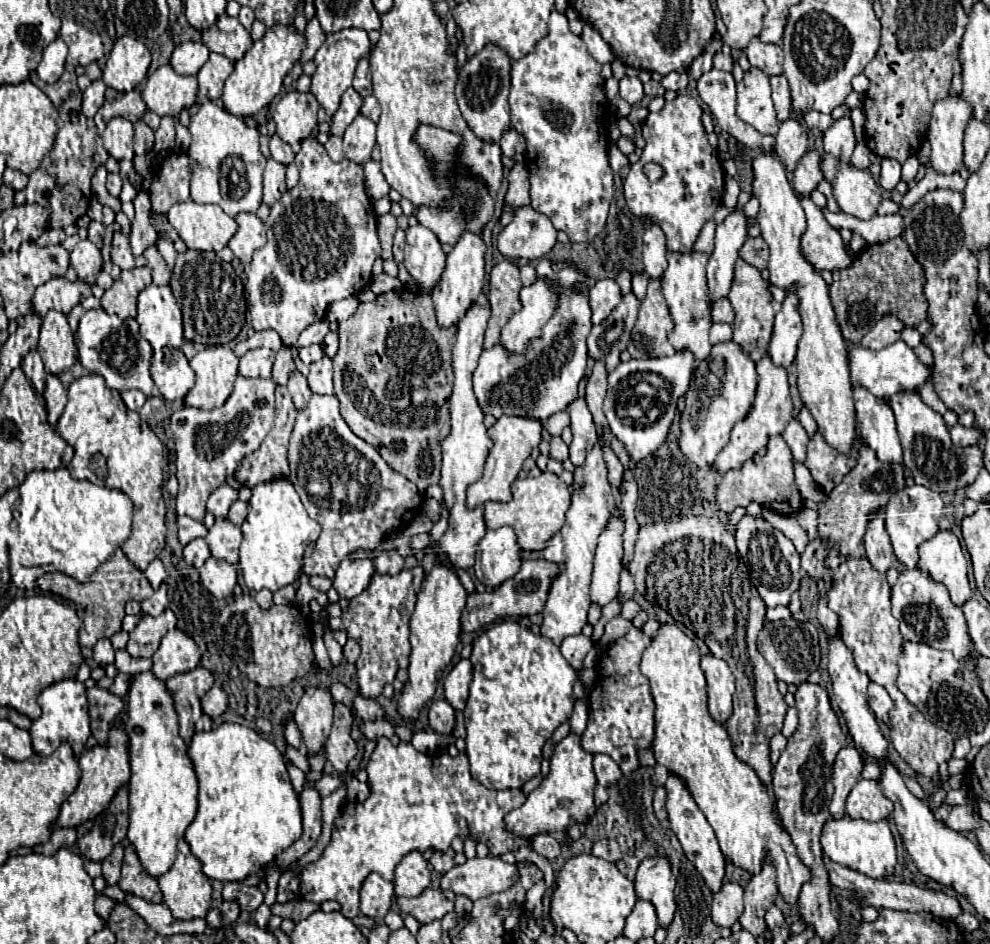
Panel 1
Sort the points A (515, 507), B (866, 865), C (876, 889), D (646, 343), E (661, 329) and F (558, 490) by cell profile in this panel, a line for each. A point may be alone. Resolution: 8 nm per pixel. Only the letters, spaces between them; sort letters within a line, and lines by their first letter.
A F
B
C
D E

